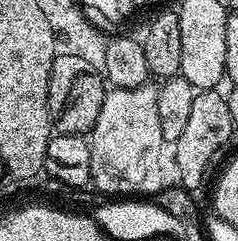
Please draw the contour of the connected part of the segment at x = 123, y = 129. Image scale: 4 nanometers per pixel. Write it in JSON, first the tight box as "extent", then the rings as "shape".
{"extent":[88,83,164,195],"shape":[[[147,83],[107,92],[100,116],[88,134],[93,188],[110,193],[106,195],[157,195],[164,188],[158,88],[157,84]]]}

